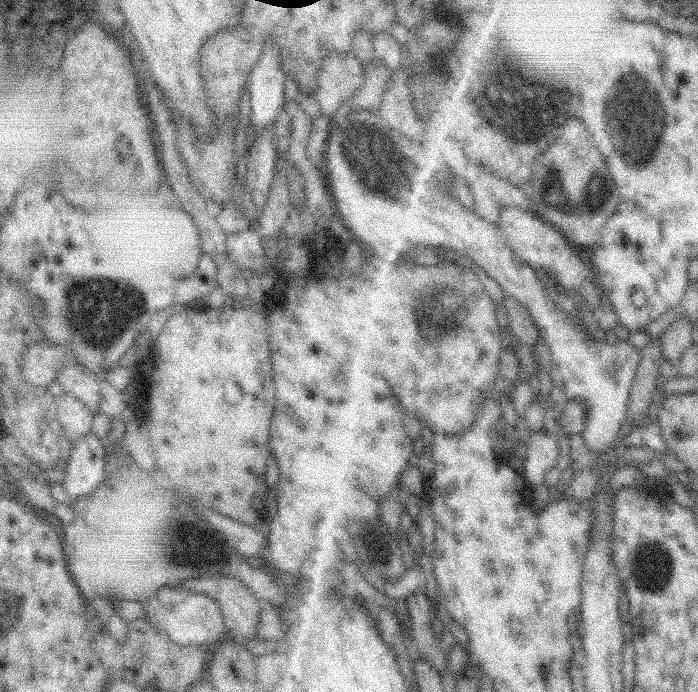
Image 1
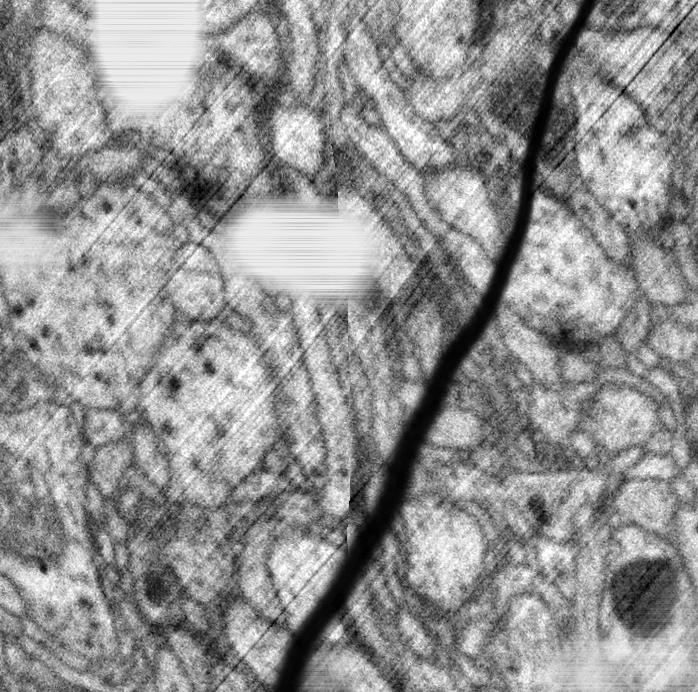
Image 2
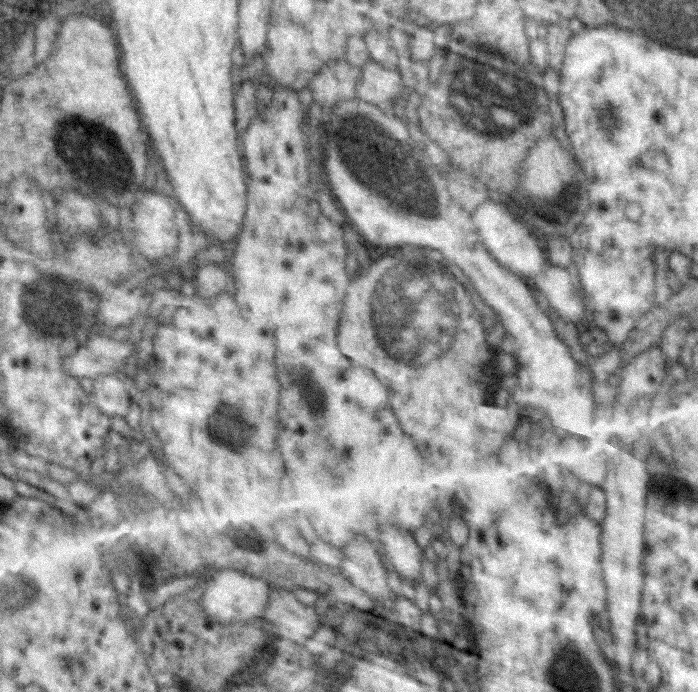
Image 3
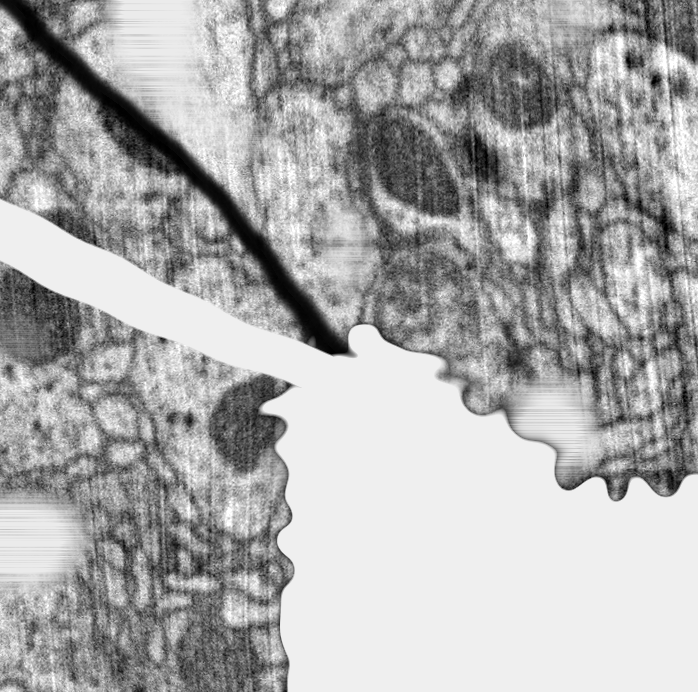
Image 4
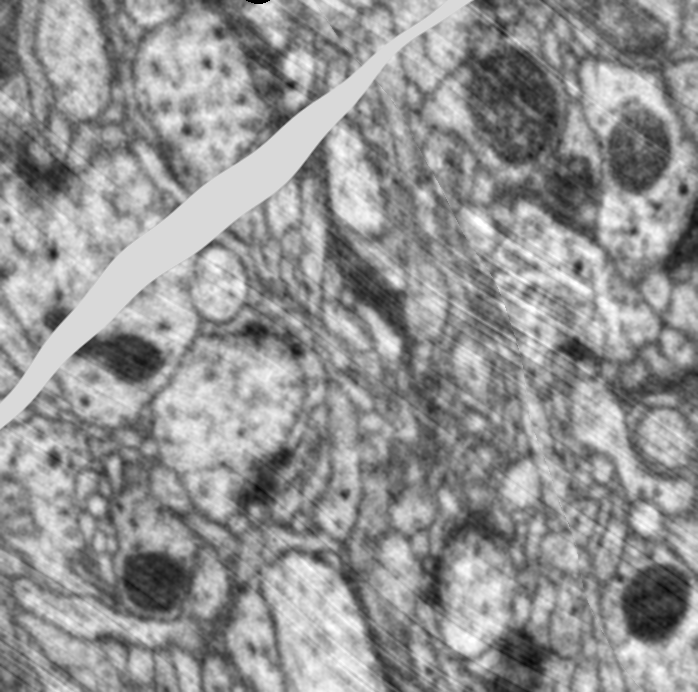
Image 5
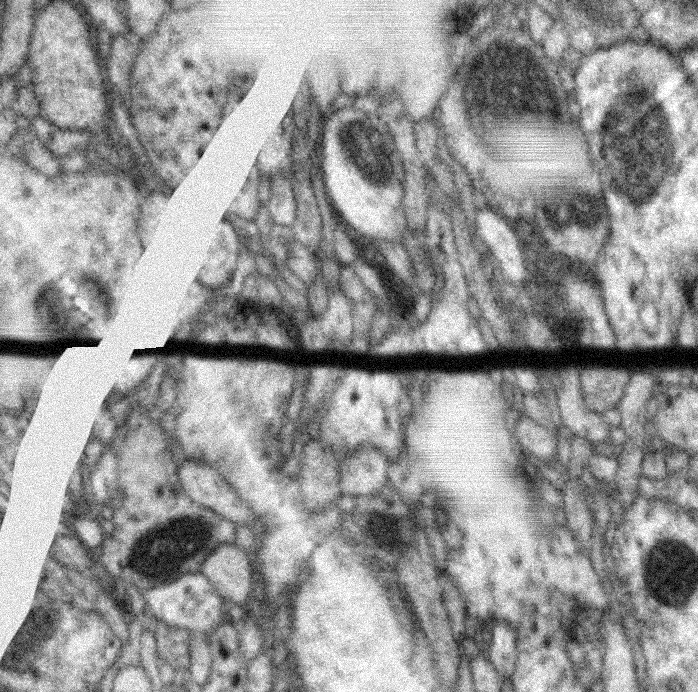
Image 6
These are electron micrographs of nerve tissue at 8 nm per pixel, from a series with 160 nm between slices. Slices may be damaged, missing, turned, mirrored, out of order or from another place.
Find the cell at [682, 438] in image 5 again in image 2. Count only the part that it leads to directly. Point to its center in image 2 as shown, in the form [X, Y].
[618, 417]

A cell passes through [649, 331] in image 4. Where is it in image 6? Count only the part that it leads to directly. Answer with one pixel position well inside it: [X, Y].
[663, 164]

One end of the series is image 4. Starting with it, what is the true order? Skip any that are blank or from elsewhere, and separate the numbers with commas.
4, 3, 1, 6, 5, 2

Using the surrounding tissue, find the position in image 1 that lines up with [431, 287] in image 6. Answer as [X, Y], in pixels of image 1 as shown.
[425, 259]

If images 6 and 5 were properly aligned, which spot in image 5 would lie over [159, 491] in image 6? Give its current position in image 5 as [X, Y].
[150, 514]

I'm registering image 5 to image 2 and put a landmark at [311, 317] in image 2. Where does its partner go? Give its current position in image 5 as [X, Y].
[323, 323]

